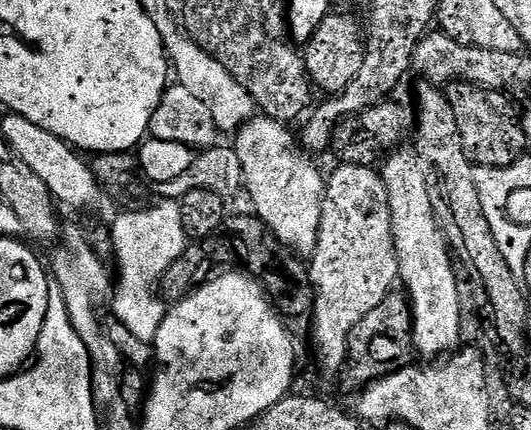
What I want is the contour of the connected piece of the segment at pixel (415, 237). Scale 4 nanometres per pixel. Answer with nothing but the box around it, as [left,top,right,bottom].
[381,151,460,360]

